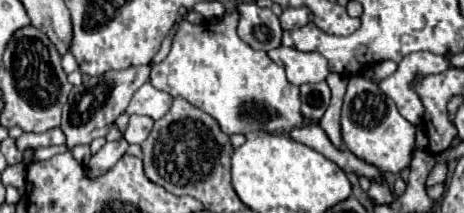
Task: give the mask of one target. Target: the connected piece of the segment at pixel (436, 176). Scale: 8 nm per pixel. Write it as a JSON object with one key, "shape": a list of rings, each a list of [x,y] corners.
{"shape":[[[436,164],[434,170],[430,172],[428,180],[426,180],[426,186],[430,188],[430,186],[434,186],[434,184],[438,184],[438,182],[444,182],[444,180],[446,180],[446,170],[448,170],[446,164]]]}

